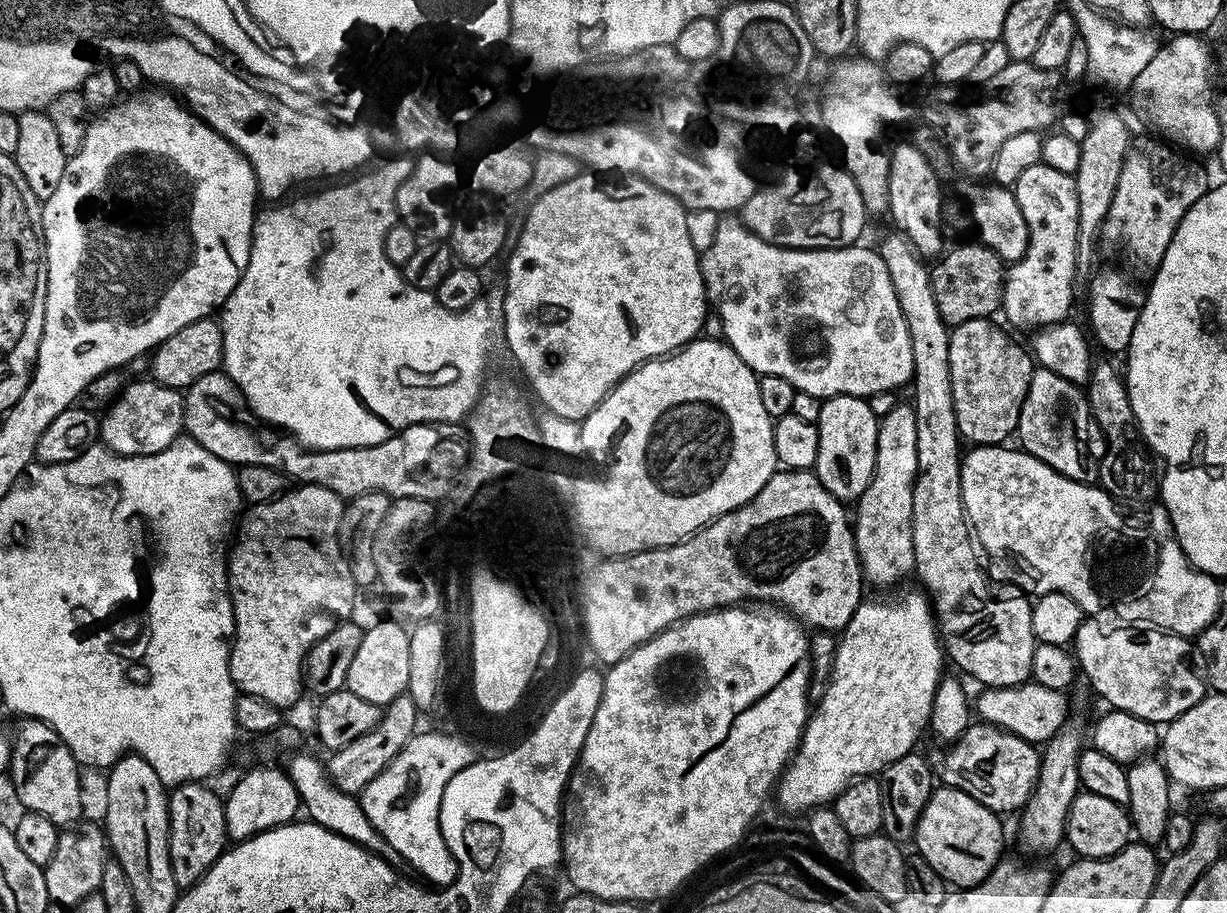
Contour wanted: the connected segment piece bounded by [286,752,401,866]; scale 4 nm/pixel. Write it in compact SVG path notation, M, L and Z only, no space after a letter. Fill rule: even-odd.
M293 753L294 756L288 764L286 763L286 771L299 792L301 805L305 814L307 812L309 815L307 816L309 821L346 838L348 841L354 841L354 843L362 845L362 847L374 853L375 856L381 856L388 864L399 865L401 858L398 850L394 850L394 846L390 846L390 842L386 842L380 832L374 829L365 811L362 810L359 799L351 793L338 790L332 784L322 760L319 761L310 754L298 753Z

